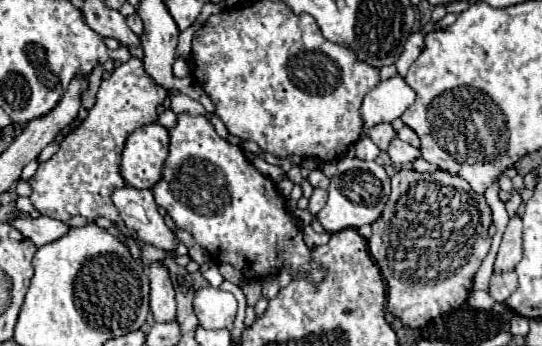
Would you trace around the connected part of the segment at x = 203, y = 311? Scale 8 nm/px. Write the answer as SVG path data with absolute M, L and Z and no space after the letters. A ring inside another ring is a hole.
M205 286L195 294L195 316L199 324L207 330L231 328L237 314L237 300L231 292L221 292L219 288Z

